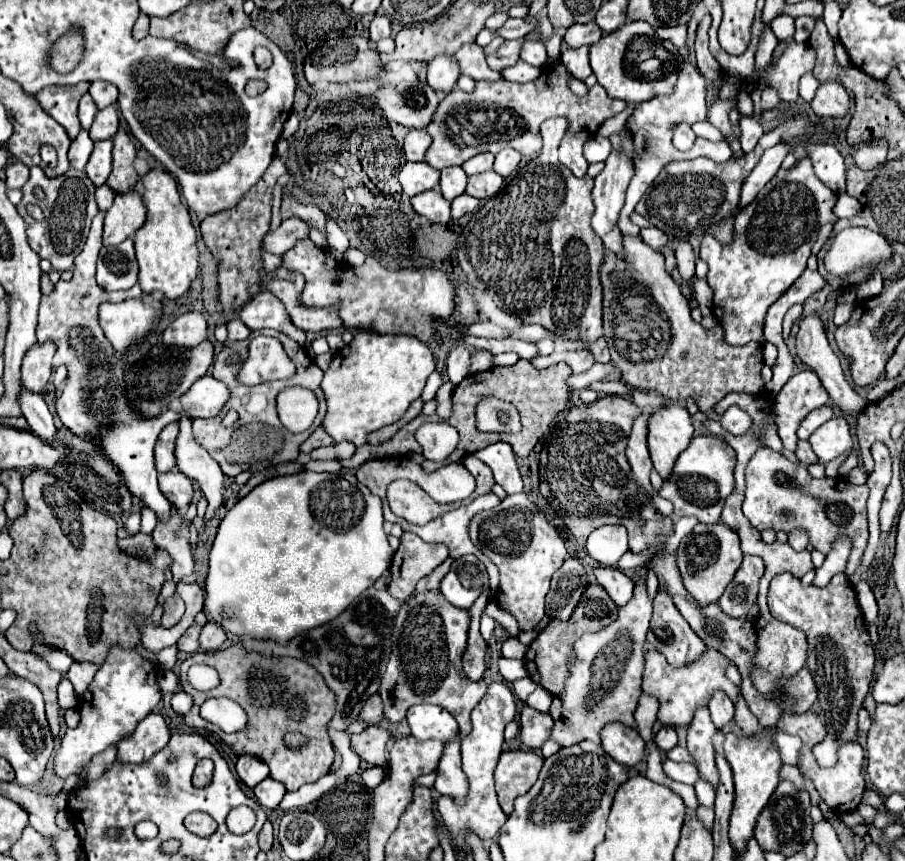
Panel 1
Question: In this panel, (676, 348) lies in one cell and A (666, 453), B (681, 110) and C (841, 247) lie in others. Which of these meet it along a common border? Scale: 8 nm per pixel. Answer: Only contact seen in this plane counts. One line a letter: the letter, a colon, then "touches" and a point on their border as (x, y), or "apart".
A: touches (676, 400)
B: touches (630, 234)
C: apart

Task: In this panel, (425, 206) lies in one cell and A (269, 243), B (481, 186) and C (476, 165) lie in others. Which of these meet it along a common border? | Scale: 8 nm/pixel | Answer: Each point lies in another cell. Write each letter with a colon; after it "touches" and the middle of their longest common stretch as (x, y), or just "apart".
A: apart
B: apart
C: apart

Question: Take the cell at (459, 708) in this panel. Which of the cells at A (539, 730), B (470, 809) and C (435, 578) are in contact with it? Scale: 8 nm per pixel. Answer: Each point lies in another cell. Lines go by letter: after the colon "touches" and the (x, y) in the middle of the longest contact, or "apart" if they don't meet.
A: apart
B: touches (472, 711)
C: touches (425, 590)

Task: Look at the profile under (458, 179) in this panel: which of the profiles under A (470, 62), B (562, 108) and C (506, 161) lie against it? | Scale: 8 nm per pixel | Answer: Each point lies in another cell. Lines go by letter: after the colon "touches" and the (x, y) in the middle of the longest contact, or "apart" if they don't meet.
A: apart
B: touches (450, 166)
C: apart

